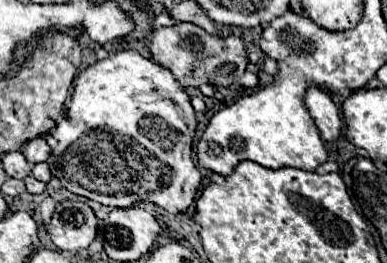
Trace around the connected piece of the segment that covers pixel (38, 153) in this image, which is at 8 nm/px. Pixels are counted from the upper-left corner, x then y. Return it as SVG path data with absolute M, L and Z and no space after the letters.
M39 136L39 138L29 140L29 142L21 148L21 152L23 152L23 156L25 156L31 164L37 164L37 162L45 162L45 160L49 158L51 148L49 148L49 144Z

